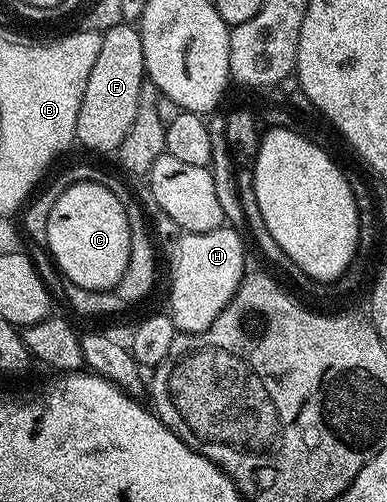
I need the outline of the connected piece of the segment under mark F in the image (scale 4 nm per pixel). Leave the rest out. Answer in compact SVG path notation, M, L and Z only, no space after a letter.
M123 21L103 32L99 57L95 57L91 77L87 77L87 89L83 89L83 101L79 105L76 142L82 143L89 151L116 152L123 137L127 137L127 129L131 129L135 121L135 113L139 113L139 93L146 79L140 30L132 22Z

